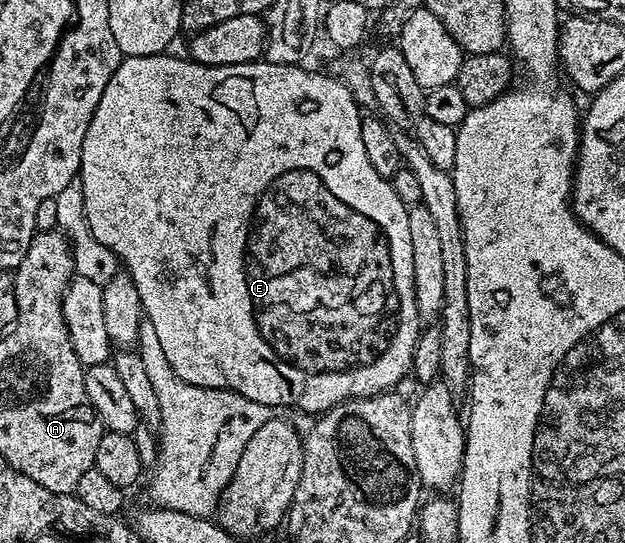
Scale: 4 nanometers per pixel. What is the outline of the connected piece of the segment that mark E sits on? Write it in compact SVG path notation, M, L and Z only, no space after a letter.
M162 54L162 55L160 55L160 56L126 56L126 57L124 57L124 59L122 59L122 61L121 61L121 64L120 64L120 66L119 66L119 67L117 67L117 69L116 69L116 70L115 70L115 74L111 74L111 82L107 82L107 90L103 90L103 98L99 98L99 106L95 106L95 114L94 114L94 115L93 115L93 117L92 117L92 118L91 118L91 126L87 126L87 138L83 138L83 150L82 150L82 151L81 151L81 171L80 171L80 173L79 173L79 179L80 179L80 181L81 181L81 189L82 189L82 190L83 190L83 210L84 210L84 211L85 211L85 217L86 217L86 218L87 218L87 226L91 226L91 234L95 234L95 238L99 238L99 242L103 242L103 246L107 246L107 250L111 250L111 251L112 251L112 252L114 252L114 254L116 254L116 255L117 255L117 258L118 258L118 261L120 261L120 263L121 263L121 264L122 264L122 265L123 265L123 268L124 268L124 271L126 271L126 272L128 272L128 273L129 273L129 277L130 277L130 278L131 278L131 279L132 279L132 280L133 280L133 281L134 281L134 282L135 282L135 290L139 290L139 298L140 298L140 299L141 299L141 311L142 311L142 313L143 313L143 316L144 316L144 319L146 319L146 320L149 320L149 321L150 321L150 322L151 322L151 326L155 326L155 338L156 338L156 339L157 339L157 341L158 341L158 342L159 342L159 346L163 346L163 354L167 354L167 362L171 362L171 370L175 370L175 374L179 374L179 378L183 378L183 382L191 382L191 383L192 383L192 384L194 384L194 385L195 385L195 386L203 386L203 387L204 387L204 388L229 388L229 389L231 389L231 391L232 391L232 392L238 392L238 393L239 393L239 394L243 394L243 398L251 398L251 402L263 402L263 406L271 406L271 407L272 407L272 408L274 408L274 410L277 410L277 409L281 409L281 408L298 408L298 410L299 410L299 411L301 411L301 412L313 412L313 413L312 413L312 414L320 414L320 413L322 413L322 412L328 412L328 411L329 411L329 409L330 409L330 408L333 408L333 407L334 407L334 406L335 406L335 405L336 405L336 404L342 404L342 403L343 403L343 402L344 402L344 401L345 401L345 400L356 400L356 399L358 399L358 398L360 398L360 397L362 397L362 396L377 396L377 395L379 395L379 393L381 393L381 392L388 392L388 391L390 391L390 390L393 390L393 389L396 389L396 388L397 388L397 387L398 387L398 385L397 385L397 383L399 383L399 382L400 382L400 380L401 380L401 379L403 379L403 378L404 378L404 376L405 376L405 375L406 375L406 376L407 376L407 377L408 377L408 376L409 376L409 375L410 375L410 372L411 372L411 369L412 369L412 366L413 366L413 351L414 351L414 350L415 350L415 346L416 346L416 345L417 345L417 337L418 337L418 335L419 335L419 333L420 333L420 332L421 332L421 331L422 331L422 328L423 328L423 321L422 321L422 319L421 319L421 317L420 317L420 316L418 316L418 314L417 314L417 307L416 307L416 306L415 306L415 278L414 278L414 277L413 277L413 263L412 263L412 262L411 262L411 234L410 234L410 233L409 233L409 231L408 231L408 230L407 230L407 214L408 214L408 213L409 213L409 208L408 208L408 207L406 207L406 204L404 204L404 202L403 202L403 201L400 201L400 200L399 200L399 195L398 195L398 194L395 194L395 190L393 190L393 189L392 189L392 186L391 186L391 184L390 184L390 181L389 181L389 180L388 180L388 179L386 179L386 177L384 177L384 176L380 176L380 174L379 174L379 173L378 173L378 172L377 172L377 171L375 171L375 166L371 166L371 162L367 162L367 149L365 149L365 148L364 148L364 147L363 147L363 138L362 138L362 136L361 136L361 135L360 135L360 134L359 134L359 126L360 126L360 125L361 125L361 118L362 118L362 115L363 115L363 112L362 112L362 109L361 109L361 108L360 108L360 107L359 107L359 105L358 105L358 102L357 102L357 100L356 100L356 99L355 99L355 97L354 97L354 96L353 96L353 95L352 95L352 94L351 94L351 90L350 90L350 89L349 89L349 88L348 88L348 86L346 86L346 84L345 84L345 83L343 83L343 81L342 81L342 80L340 80L340 79L339 79L339 78L338 78L338 77L337 77L337 76L336 76L336 75L333 75L333 76L324 76L324 74L323 74L323 73L321 73L321 72L308 72L308 70L307 70L307 69L305 69L305 66L298 66L298 65L296 65L296 64L270 64L270 63L268 63L268 62L254 62L254 63L252 63L252 64L236 64L236 65L235 65L235 66L203 66L203 65L202 65L202 64L197 64L197 63L196 63L196 62L195 62L195 61L193 61L193 60L190 60L190 59L188 59L188 58L182 58L182 60L180 60L180 58L179 58L179 57L177 57L177 56L169 56L169 55L170 55L170 54Z

